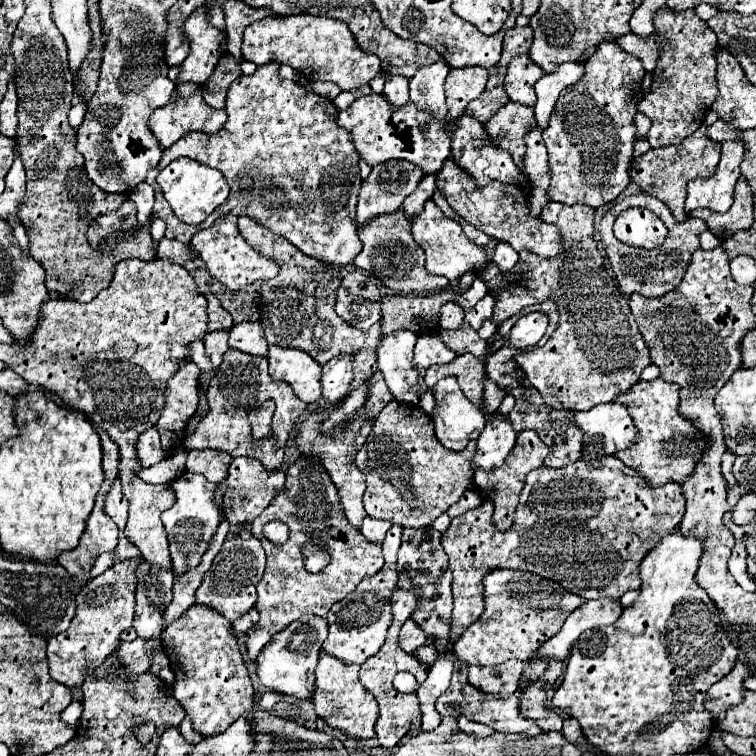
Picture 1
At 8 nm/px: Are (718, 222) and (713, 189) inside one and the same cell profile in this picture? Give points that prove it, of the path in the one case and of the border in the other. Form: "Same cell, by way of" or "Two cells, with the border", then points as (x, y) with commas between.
Two cells, with the border (687, 215), (698, 208), (707, 208), (714, 212), (726, 213), (733, 204), (735, 185), (737, 184), (737, 181), (739, 180), (740, 176)

